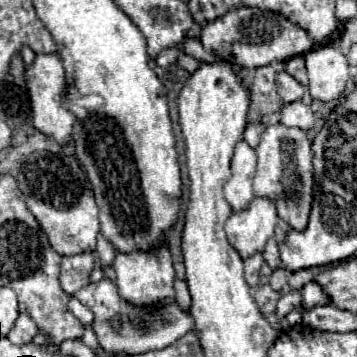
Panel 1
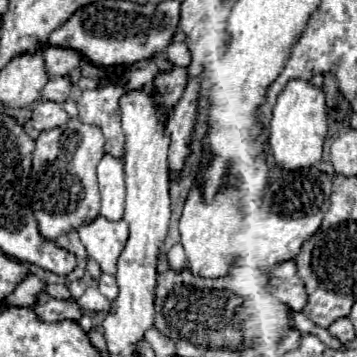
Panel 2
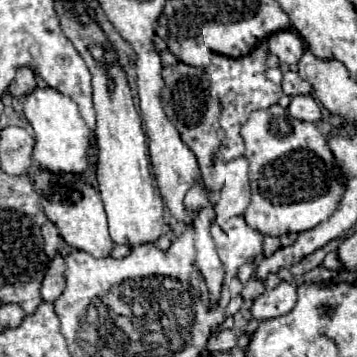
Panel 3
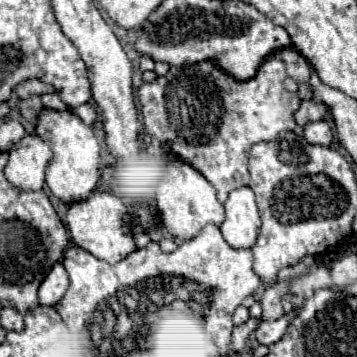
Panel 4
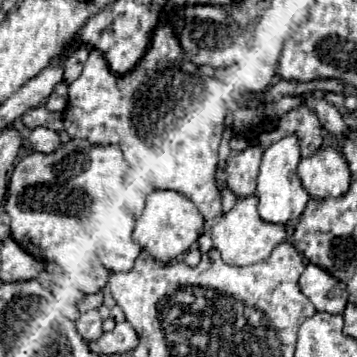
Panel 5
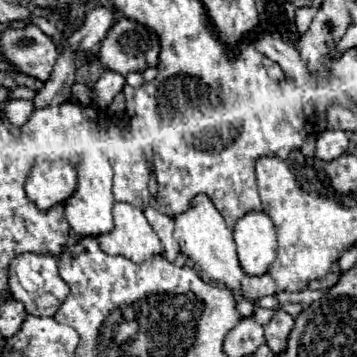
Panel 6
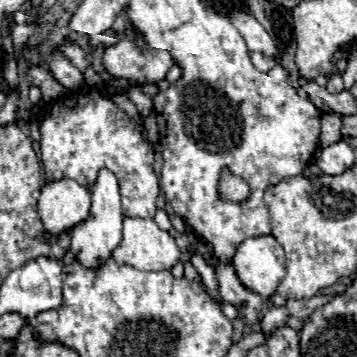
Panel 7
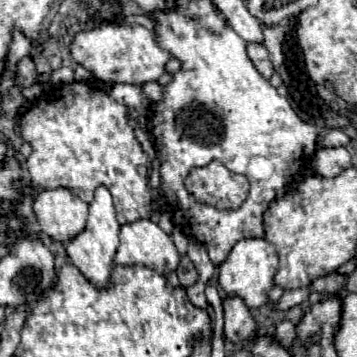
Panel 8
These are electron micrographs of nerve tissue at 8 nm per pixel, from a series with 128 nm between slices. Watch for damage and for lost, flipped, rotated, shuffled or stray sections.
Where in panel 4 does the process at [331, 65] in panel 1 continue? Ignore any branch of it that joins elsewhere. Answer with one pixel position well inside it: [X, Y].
[356, 134]

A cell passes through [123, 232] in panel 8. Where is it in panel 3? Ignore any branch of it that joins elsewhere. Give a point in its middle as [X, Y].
[77, 210]

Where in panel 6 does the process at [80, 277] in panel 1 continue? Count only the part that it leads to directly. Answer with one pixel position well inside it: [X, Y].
[31, 277]

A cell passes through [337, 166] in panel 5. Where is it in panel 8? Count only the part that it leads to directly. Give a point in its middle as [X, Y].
[60, 213]

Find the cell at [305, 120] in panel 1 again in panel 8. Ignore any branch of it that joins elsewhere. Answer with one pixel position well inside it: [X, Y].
[330, 162]

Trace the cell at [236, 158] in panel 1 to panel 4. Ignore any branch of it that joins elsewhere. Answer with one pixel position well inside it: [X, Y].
[242, 223]

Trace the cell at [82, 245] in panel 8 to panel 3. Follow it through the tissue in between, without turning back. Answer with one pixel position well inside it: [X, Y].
[62, 144]

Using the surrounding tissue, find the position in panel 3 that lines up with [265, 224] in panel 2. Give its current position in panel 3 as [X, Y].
[85, 210]

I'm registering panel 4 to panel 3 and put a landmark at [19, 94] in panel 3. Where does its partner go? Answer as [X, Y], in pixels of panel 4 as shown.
[24, 98]

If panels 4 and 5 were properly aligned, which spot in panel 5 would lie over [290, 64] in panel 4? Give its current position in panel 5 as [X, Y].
[73, 64]

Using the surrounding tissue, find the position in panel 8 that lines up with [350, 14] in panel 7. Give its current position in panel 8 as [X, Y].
[355, 20]

